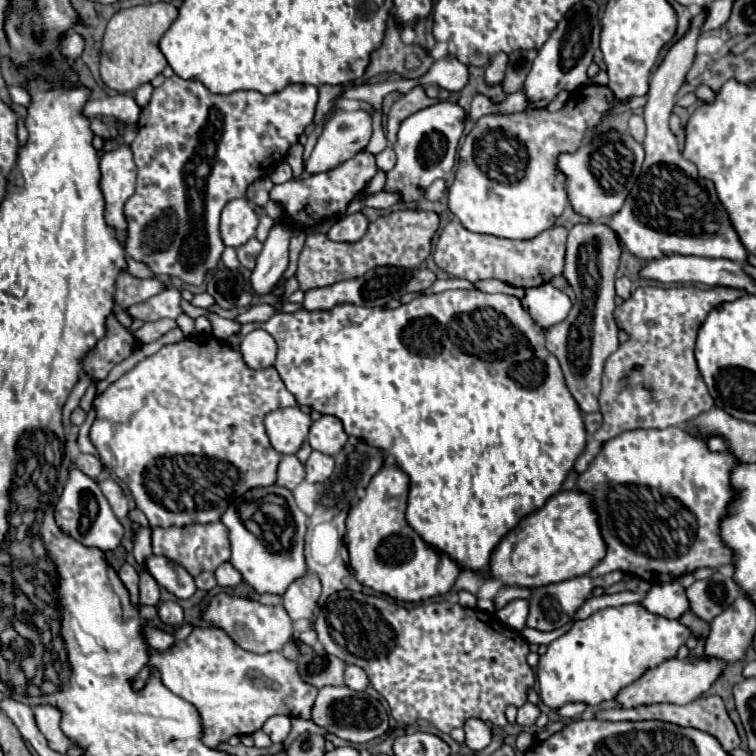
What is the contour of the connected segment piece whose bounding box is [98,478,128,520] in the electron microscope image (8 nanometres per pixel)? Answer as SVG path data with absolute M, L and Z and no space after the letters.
M106 478L102 482L98 482L102 494L106 496L106 500L110 502L112 506L112 512L116 514L116 518L126 518L128 516L128 500L120 488L120 484L114 480L114 478Z

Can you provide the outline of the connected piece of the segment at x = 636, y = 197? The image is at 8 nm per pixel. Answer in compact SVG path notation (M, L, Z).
M706 12L698 14L692 20L690 32L676 42L662 64L656 68L650 80L648 102L644 108L646 120L646 138L644 150L646 160L642 164L640 184L634 184L620 212L612 216L608 226L618 234L618 238L626 244L626 248L640 260L658 260L670 254L686 254L686 256L706 256L706 258L728 258L740 264L746 264L748 252L740 244L736 230L728 218L726 208L716 196L714 184L710 180L700 178L696 166L682 158L678 150L676 136L668 128L668 120L672 114L672 106L676 102L676 92L682 86L688 68L696 56L696 40L700 34L700 26L706 18Z

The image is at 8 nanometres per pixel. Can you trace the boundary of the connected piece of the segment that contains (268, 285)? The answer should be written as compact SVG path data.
M276 224L270 230L270 236L264 242L264 248L256 258L256 266L250 274L250 284L256 296L268 294L274 288L274 284L280 280L284 270L288 268L290 236L292 236L292 230L286 228L284 224Z

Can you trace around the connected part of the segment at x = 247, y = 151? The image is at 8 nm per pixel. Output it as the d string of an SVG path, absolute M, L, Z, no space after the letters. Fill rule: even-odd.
M174 74L162 86L154 88L154 94L152 94L150 102L140 110L138 134L136 134L136 140L132 142L134 162L138 166L138 182L136 182L136 192L124 204L124 214L126 214L126 220L128 220L128 240L124 242L126 254L136 262L144 262L156 276L180 278L182 282L186 282L190 286L200 286L204 282L206 274L216 268L216 264L220 262L220 256L226 248L222 238L220 238L220 230L218 230L222 208L226 206L226 202L230 202L234 198L242 198L246 188L256 178L270 174L272 168L278 166L286 158L290 146L296 144L298 136L304 132L304 128L308 124L312 124L316 102L318 102L318 90L316 90L316 86L310 86L310 84L288 84L284 90L268 94L268 96L264 96L256 90L238 90L238 92L232 92L232 94L214 94L204 84L200 84L198 80L184 80L184 78Z

